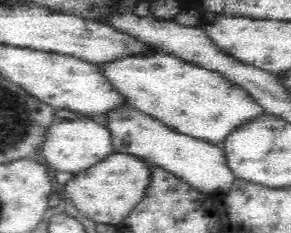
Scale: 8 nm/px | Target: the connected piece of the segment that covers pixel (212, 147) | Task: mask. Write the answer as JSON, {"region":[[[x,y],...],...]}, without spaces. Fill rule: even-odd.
{"region":[[[124,102],[111,110],[105,110],[105,122],[111,135],[113,152],[127,153],[147,163],[160,165],[161,168],[168,169],[175,176],[181,177],[182,180],[189,182],[189,185],[203,192],[217,194],[220,197],[221,194],[229,193],[229,188],[235,178],[233,178],[233,173],[229,172],[218,144],[175,132],[157,120],[132,109]]]}

